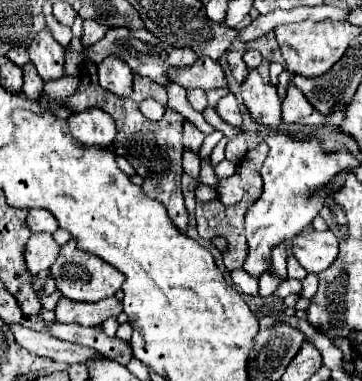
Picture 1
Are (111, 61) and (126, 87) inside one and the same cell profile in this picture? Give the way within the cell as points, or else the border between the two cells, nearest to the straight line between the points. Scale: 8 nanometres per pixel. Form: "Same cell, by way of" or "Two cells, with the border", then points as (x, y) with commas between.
Same cell, by way of (121, 73)

